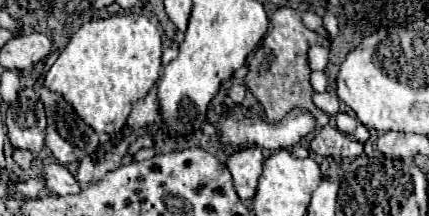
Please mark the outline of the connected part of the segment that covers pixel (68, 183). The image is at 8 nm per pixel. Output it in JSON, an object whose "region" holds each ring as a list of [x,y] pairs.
{"region":[[[47,163],[43,165],[43,177],[47,179],[47,189],[55,195],[69,195],[69,193],[81,193],[79,183],[75,177],[67,171],[67,167],[59,163]]]}

